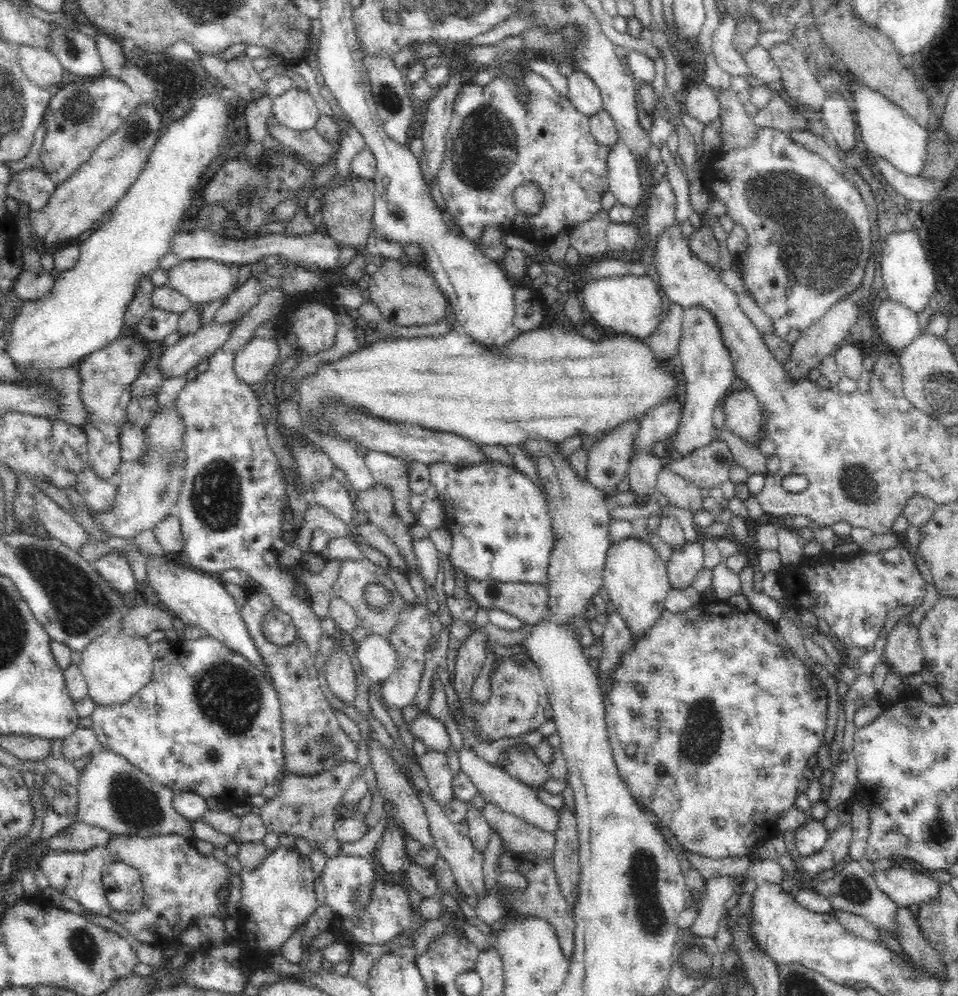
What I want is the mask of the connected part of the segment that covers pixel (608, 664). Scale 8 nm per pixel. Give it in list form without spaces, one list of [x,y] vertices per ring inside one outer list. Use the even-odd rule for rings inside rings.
[[[616,610],[609,614],[603,625],[604,652],[599,658],[598,677],[601,672],[610,670],[616,662],[620,664],[619,654],[626,648],[630,638],[631,628],[624,617]]]

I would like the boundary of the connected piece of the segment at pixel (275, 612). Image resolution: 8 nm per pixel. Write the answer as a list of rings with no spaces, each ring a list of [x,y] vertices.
[[[277,606],[268,608],[260,616],[258,627],[260,627],[260,635],[264,636],[266,641],[282,646],[290,644],[297,634],[292,617]]]

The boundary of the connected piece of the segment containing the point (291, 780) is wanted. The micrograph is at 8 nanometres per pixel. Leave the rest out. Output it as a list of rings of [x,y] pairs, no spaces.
[[[350,761],[336,765],[318,776],[299,777],[282,774],[274,783],[276,793],[272,798],[266,798],[265,804],[261,806],[259,817],[266,827],[266,832],[272,832],[276,836],[290,836],[294,840],[304,838],[310,844],[312,852],[320,850],[328,859],[341,855],[342,842],[340,843],[335,829],[336,821],[339,819],[336,815],[336,805],[356,774],[362,774],[362,771],[357,763]]]

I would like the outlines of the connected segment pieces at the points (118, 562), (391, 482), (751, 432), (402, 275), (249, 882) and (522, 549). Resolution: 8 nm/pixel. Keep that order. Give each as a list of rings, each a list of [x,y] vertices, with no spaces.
[[[110,551],[105,556],[96,559],[92,562],[92,567],[113,589],[123,594],[130,592],[138,585],[132,576],[128,560],[117,551]]]
[[[367,451],[362,458],[366,469],[375,482],[392,489],[395,507],[404,524],[408,526],[414,524],[417,518],[408,511],[408,492],[410,490],[406,462],[377,451]]]
[[[748,388],[742,390],[731,389],[730,396],[724,396],[722,403],[724,416],[726,417],[725,427],[727,433],[734,433],[744,441],[750,441],[761,426],[762,406],[758,403],[755,395]]]
[[[384,256],[378,270],[368,280],[371,302],[379,308],[383,317],[401,326],[420,326],[438,321],[445,316],[446,298],[436,277],[427,268],[419,268],[403,258]]]
[[[280,846],[269,853],[264,864],[254,872],[241,872],[243,885],[239,908],[239,921],[246,930],[250,950],[260,950],[260,958],[268,958],[268,950],[281,950],[286,941],[319,906],[315,898],[315,877],[309,859],[304,859],[298,850]]]
[[[489,459],[468,465],[461,471],[455,470],[454,464],[446,461],[439,461],[427,467],[430,472],[430,483],[436,486],[439,496],[445,502],[447,516],[444,526],[453,537],[452,547],[448,552],[449,558],[454,568],[466,572],[467,582],[497,580],[530,584],[539,582],[546,585],[553,533],[538,484],[516,466],[508,466]]]

